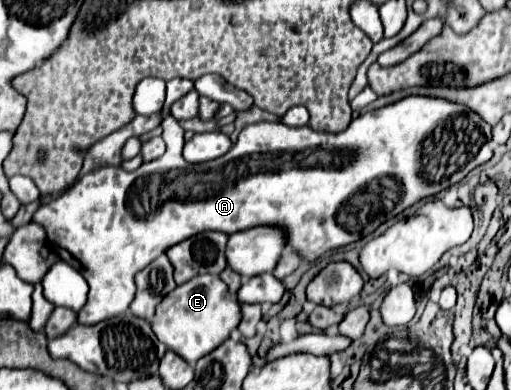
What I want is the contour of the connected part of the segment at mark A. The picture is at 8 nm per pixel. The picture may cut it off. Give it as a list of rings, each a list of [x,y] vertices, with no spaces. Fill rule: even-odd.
[[[411,95],[381,109],[367,111],[339,133],[315,131],[309,125],[285,127],[281,121],[253,123],[239,133],[237,143],[223,157],[199,165],[187,163],[181,155],[185,131],[177,119],[167,117],[161,127],[167,149],[159,159],[147,161],[135,171],[123,171],[121,167],[91,171],[61,197],[39,207],[33,215],[33,219],[45,227],[49,243],[69,251],[73,259],[81,263],[83,277],[89,279],[89,299],[79,311],[79,323],[83,325],[95,325],[125,313],[135,297],[135,273],[171,245],[201,231],[217,229],[231,235],[255,225],[279,225],[287,231],[287,243],[307,261],[315,261],[329,249],[371,235],[387,219],[459,183],[469,171],[493,157],[491,125],[465,105],[421,95]],[[155,175],[165,175],[161,185],[155,183]],[[165,189],[169,189],[171,195],[167,201]]]

